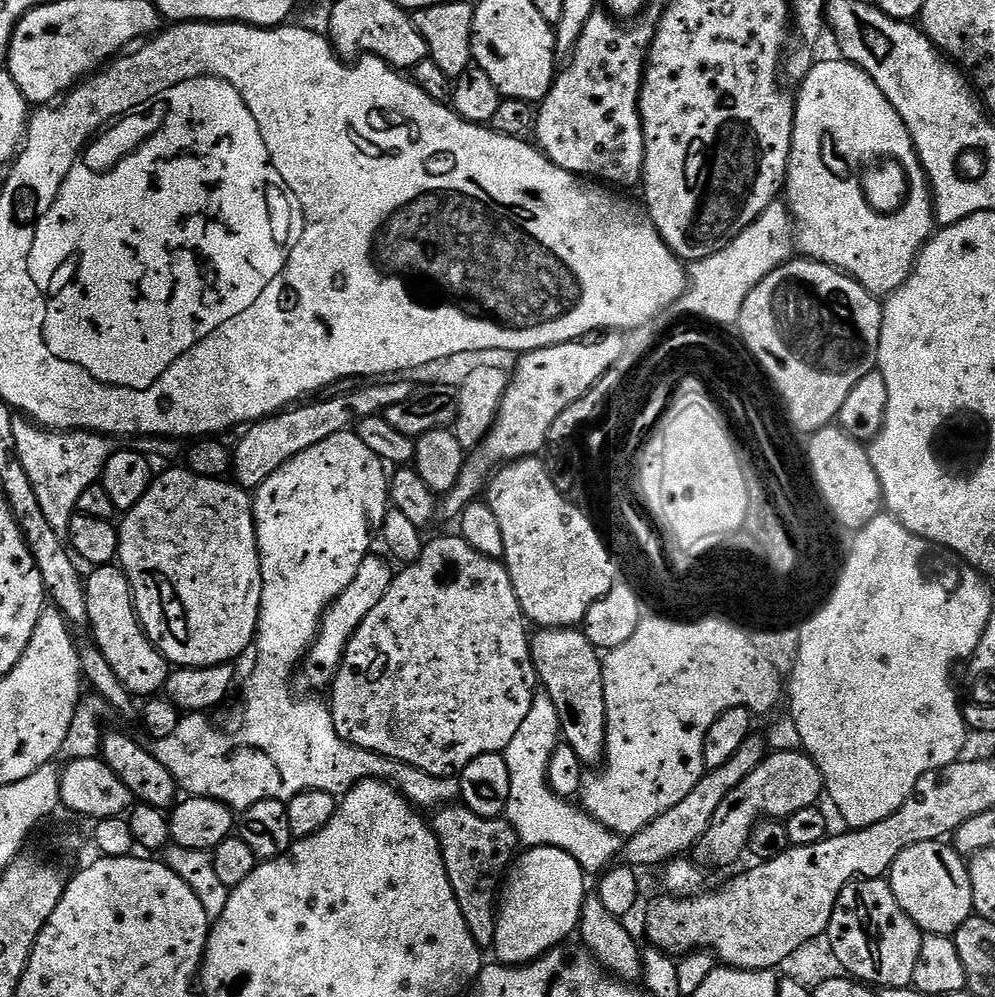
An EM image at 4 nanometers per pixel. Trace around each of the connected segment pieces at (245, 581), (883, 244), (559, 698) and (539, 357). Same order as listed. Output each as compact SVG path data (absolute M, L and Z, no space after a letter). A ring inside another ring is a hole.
M180 466L161 476L159 473L146 494L123 516L124 521L118 524L118 564L128 580L144 635L169 665L209 668L215 664L232 664L247 648L249 651L256 638L262 594L252 496L235 482L202 478Z
M843 58L837 60L824 60L813 63L810 74L806 76L804 81L799 83L800 93L795 93L796 113L794 114L794 130L792 131L792 149L790 150L790 158L788 159L788 178L786 181L786 196L788 192L788 208L792 211L792 216L800 225L796 228L796 244L800 247L799 255L809 260L820 260L823 264L829 264L835 268L839 268L848 276L854 277L860 284L866 286L866 290L870 290L872 295L877 298L887 298L893 292L897 292L904 283L912 268L916 265L916 258L920 254L921 248L932 239L938 228L938 221L934 211L934 201L931 191L928 191L927 185L924 183L926 173L924 167L920 164L920 154L916 150L916 144L912 140L910 130L906 126L906 122L902 122L902 118L898 114L898 110L894 110L894 106L886 98L886 94L882 94L882 90L878 90L878 86L874 82L874 78L870 78L870 74L866 74L866 70L859 68L857 64ZM873 158L891 158L899 162L906 170L906 178L908 179L908 200L900 207L892 212L889 216L883 216L883 211L874 209L870 206L870 202L864 197L864 169Z
M575 627L539 629L531 637L530 643L537 681L550 702L554 702L554 710L558 710L563 743L578 754L585 766L603 765L608 719L601 653L584 637L583 631Z
M608 332L603 336L587 342L539 348L525 352L517 359L520 361L516 364L516 373L511 373L496 421L480 441L479 448L465 459L462 474L458 474L458 482L443 497L443 515L445 512L452 518L459 517L465 506L473 503L479 497L476 496L479 492L481 495L485 491L486 481L497 471L498 466L527 460L545 451L554 418L558 418L566 406L574 406L578 398L585 396L610 369L623 361L625 337L618 332Z

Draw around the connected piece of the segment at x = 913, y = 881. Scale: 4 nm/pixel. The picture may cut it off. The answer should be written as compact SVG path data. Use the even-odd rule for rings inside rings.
M931 840L903 848L892 863L890 883L894 898L921 933L952 936L974 914L968 864L951 843Z

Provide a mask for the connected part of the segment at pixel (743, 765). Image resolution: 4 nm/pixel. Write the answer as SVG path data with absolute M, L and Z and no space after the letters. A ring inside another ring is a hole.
M759 734L748 736L746 742L742 742L742 747L738 749L738 754L734 754L730 762L705 771L698 786L694 786L694 790L690 790L690 794L686 794L686 798L678 802L678 806L673 806L671 810L666 810L666 814L654 818L654 822L638 830L638 834L627 837L623 850L623 855L628 856L627 863L632 866L641 866L640 864L648 864L651 860L671 862L691 853L696 843L702 838L702 834L706 834L714 818L714 810L722 806L722 798L726 798L726 794L730 794L730 790L734 790L734 786L738 786L742 778L750 778L750 774L754 774L756 767L764 761L765 755L765 737Z

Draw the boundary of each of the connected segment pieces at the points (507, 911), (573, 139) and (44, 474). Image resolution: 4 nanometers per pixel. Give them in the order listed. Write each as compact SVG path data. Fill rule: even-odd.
M542 846L521 851L515 857L498 896L496 933L492 943L495 959L501 964L519 966L563 945L580 923L586 895L584 879L584 867L566 850Z
M607 11L592 12L567 61L568 69L557 75L551 90L539 101L535 143L562 170L621 189L632 188L635 184L637 187L643 181L644 127L640 117L640 88L644 85L648 51L656 37L656 24L643 20L627 24Z
M24 418L13 419L12 426L16 459L26 478L30 478L30 486L34 486L38 510L42 510L46 522L50 522L50 530L67 533L68 523L77 515L82 490L97 483L104 475L106 462L114 451L113 441L94 432L54 432Z

